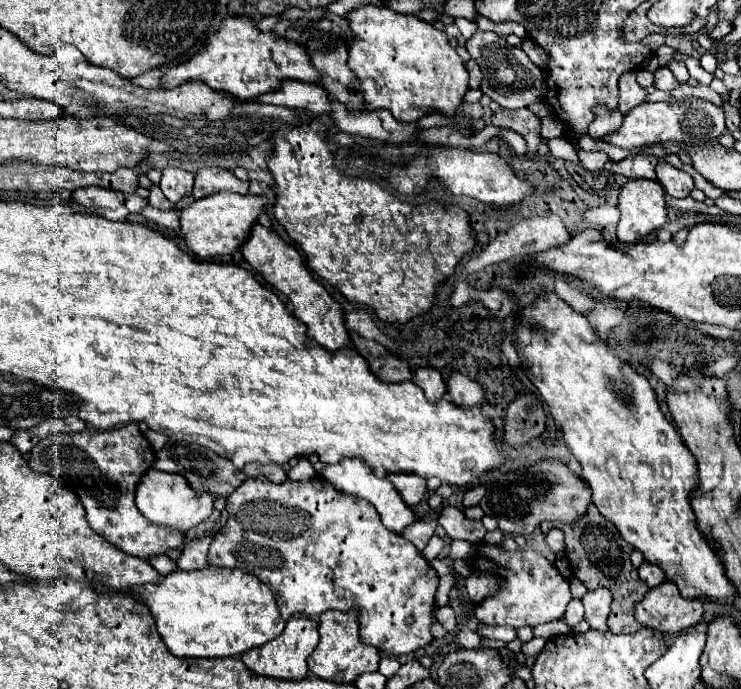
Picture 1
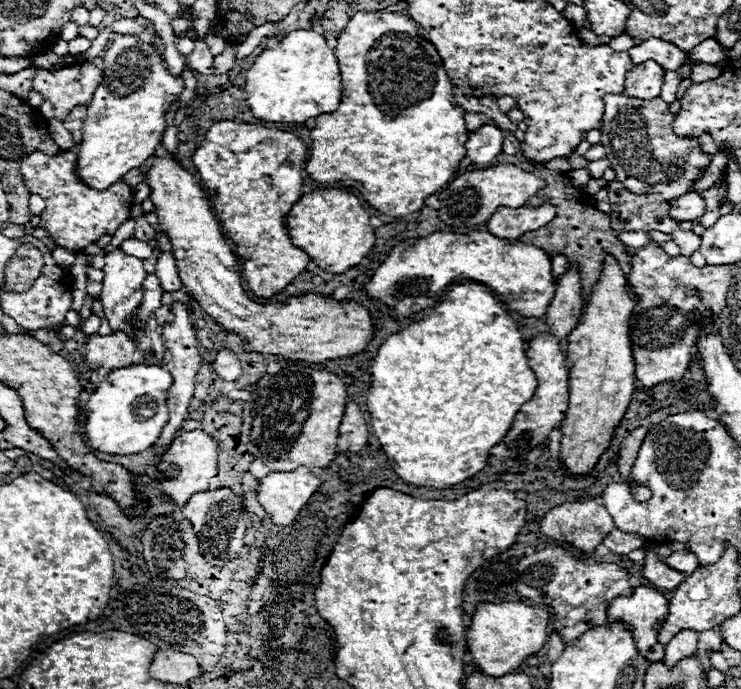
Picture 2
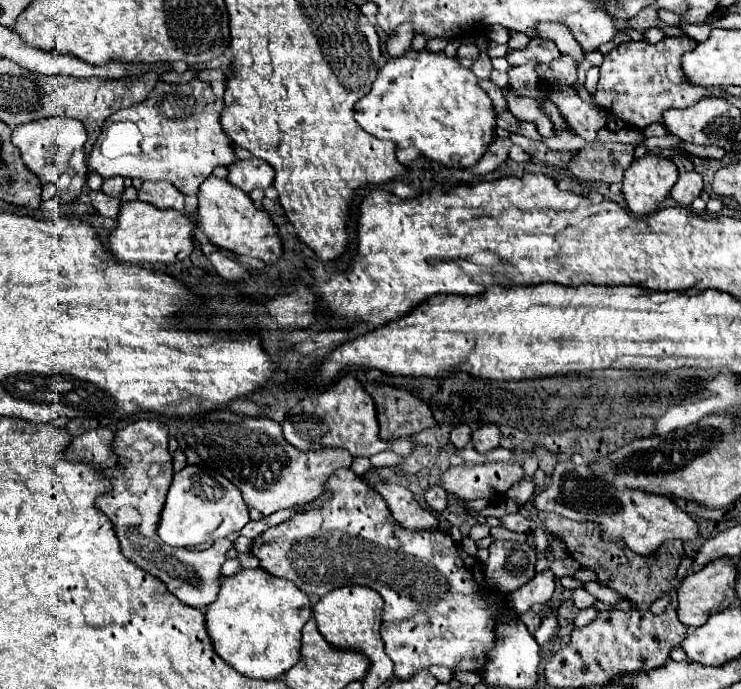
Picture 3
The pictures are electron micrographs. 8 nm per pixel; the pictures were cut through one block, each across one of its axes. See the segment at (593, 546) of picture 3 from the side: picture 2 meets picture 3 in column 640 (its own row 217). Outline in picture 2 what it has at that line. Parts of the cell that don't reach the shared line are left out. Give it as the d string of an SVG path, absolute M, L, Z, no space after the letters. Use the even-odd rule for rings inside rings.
M550 174L546 178L546 186L534 198L560 198L560 200L572 198L574 200L574 196L576 196L576 206L556 206L558 216L550 224L546 224L546 226L542 226L534 232L526 232L526 236L522 236L522 242L530 242L530 244L546 250L550 256L554 252L558 252L558 254L566 254L568 260L576 260L578 268L580 268L582 284L584 284L584 302L586 302L590 288L594 286L594 282L600 276L600 268L602 268L602 262L604 262L602 254L610 252L618 260L618 264L620 264L620 268L624 270L626 276L630 272L630 256L626 254L624 244L614 236L614 230L610 228L610 216L606 212L600 212L590 202L590 198L584 196L584 192L580 192L574 186L564 186L564 184L572 184L566 174ZM586 254L596 254L596 256L586 256Z

